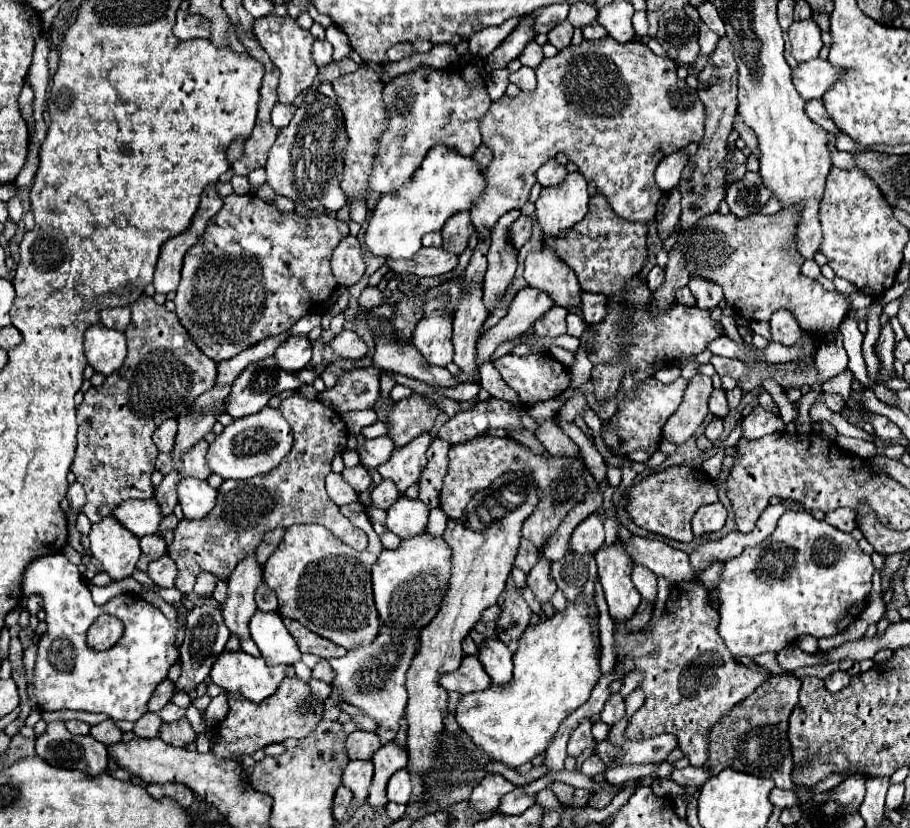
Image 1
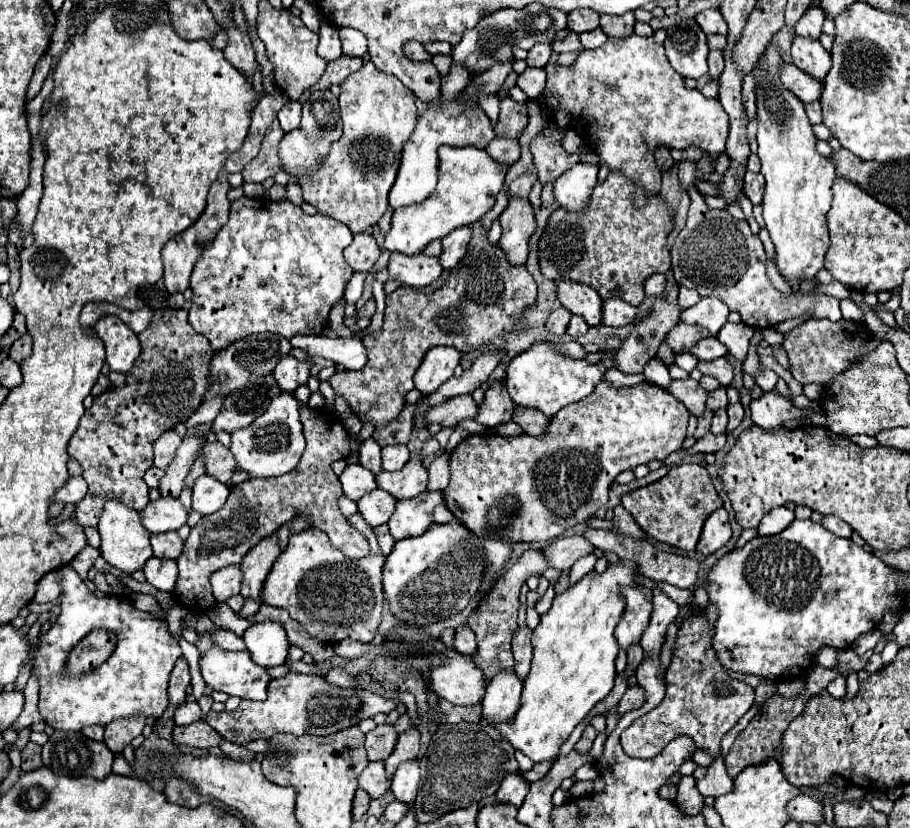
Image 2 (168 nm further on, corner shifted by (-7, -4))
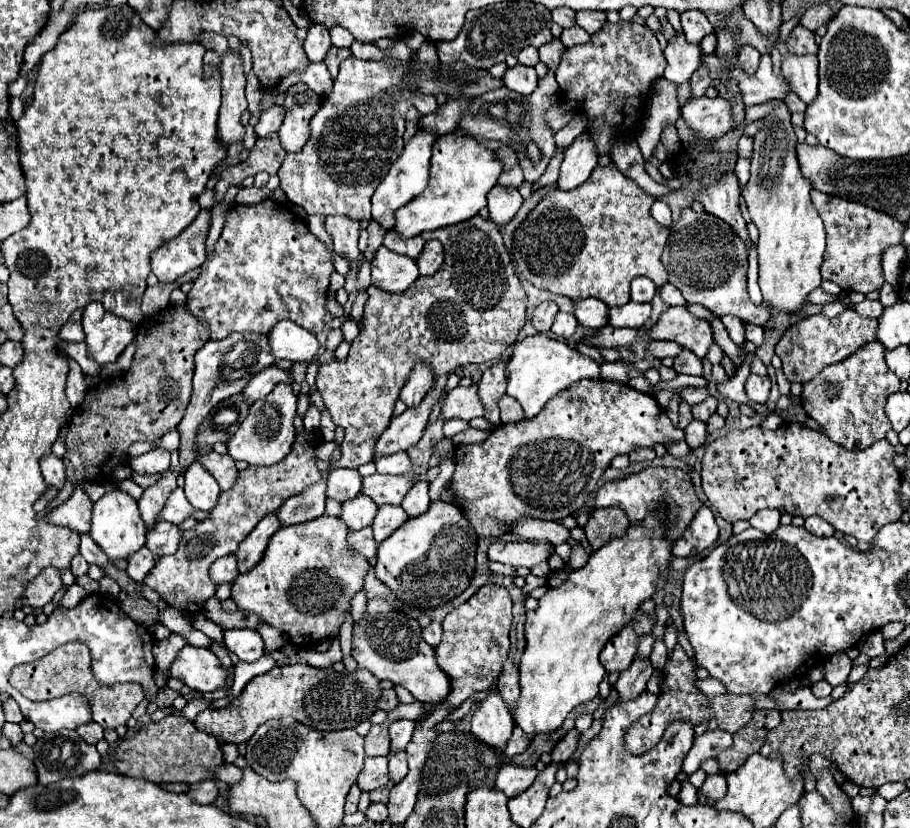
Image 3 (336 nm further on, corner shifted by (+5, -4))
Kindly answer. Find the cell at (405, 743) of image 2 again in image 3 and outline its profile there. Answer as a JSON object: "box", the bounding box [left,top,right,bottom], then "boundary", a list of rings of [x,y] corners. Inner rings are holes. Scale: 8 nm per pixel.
{"box":[390,720,414,752],"boundary":[[[394,720],[390,724],[390,750],[396,752],[396,750],[404,750],[406,744],[410,742],[412,738],[412,732],[414,732],[414,722],[412,720]]]}

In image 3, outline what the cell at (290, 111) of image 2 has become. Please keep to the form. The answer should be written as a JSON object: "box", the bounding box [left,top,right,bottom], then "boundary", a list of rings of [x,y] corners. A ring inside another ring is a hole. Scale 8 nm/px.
{"box":[254,106,284,138],"boundary":[[[270,106],[268,110],[264,110],[264,112],[260,114],[258,124],[254,126],[256,136],[264,138],[264,136],[268,136],[268,134],[272,134],[272,132],[278,132],[282,120],[284,120],[284,108],[282,108],[282,106]]]}

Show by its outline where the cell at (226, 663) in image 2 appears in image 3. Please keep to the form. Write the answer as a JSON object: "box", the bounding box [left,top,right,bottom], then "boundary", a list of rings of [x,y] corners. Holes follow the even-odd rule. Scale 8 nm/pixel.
{"box":[170,646,226,692],"boundary":[[[184,646],[170,666],[170,676],[198,692],[214,692],[226,686],[226,670],[208,648]]]}

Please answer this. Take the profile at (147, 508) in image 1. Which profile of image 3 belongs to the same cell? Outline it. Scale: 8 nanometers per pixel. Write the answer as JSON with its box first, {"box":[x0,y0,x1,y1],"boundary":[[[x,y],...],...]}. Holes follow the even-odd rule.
{"box":[160,488,196,524],"boundary":[[[176,488],[176,490],[170,494],[164,510],[160,512],[160,518],[162,518],[162,520],[168,520],[168,522],[172,522],[172,524],[182,524],[182,522],[184,522],[188,516],[192,516],[194,512],[196,512],[196,510],[194,510],[192,504],[188,502],[184,490],[182,490],[182,488]]]}

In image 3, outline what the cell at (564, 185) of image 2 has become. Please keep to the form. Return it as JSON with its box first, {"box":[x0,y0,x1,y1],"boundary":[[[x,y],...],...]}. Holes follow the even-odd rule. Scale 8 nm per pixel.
{"box":[558,132,598,190],"boundary":[[[582,132],[568,148],[566,156],[560,168],[558,188],[560,190],[572,190],[576,186],[582,186],[584,180],[588,180],[590,172],[598,164],[598,150],[594,142],[592,132]]]}

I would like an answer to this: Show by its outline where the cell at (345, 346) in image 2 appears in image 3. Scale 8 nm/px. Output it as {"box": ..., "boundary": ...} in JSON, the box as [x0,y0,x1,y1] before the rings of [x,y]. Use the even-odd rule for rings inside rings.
{"box":[268,320,320,362],"boundary":[[[288,320],[278,322],[270,330],[268,346],[276,360],[284,358],[290,362],[310,362],[320,350],[320,344],[314,334]]]}

